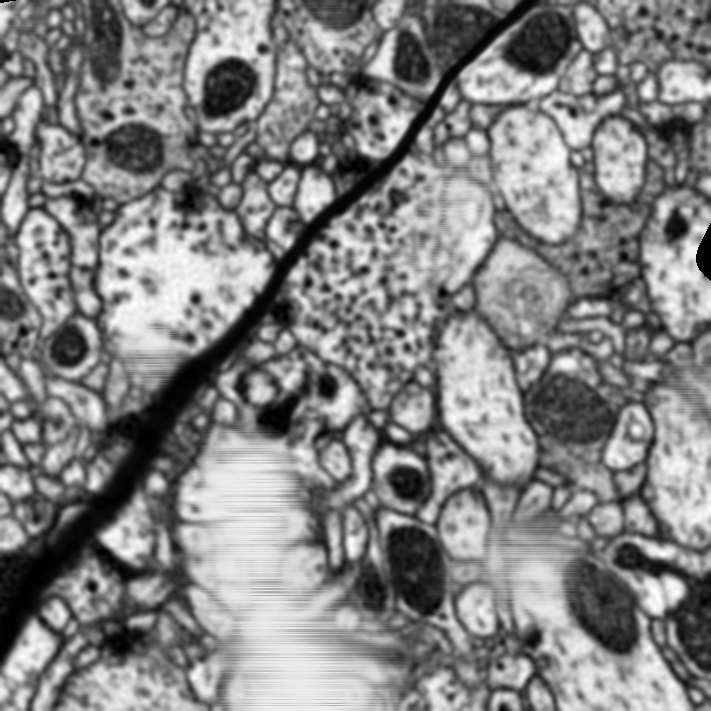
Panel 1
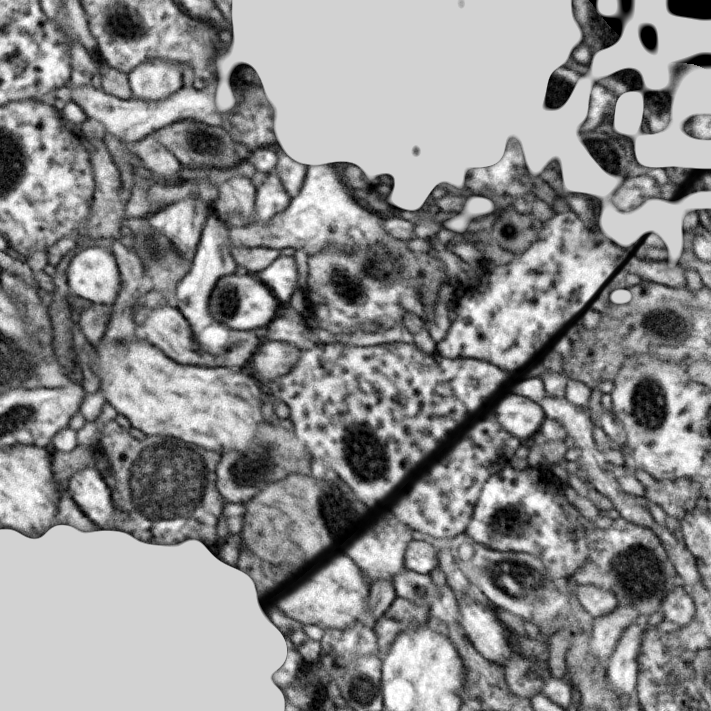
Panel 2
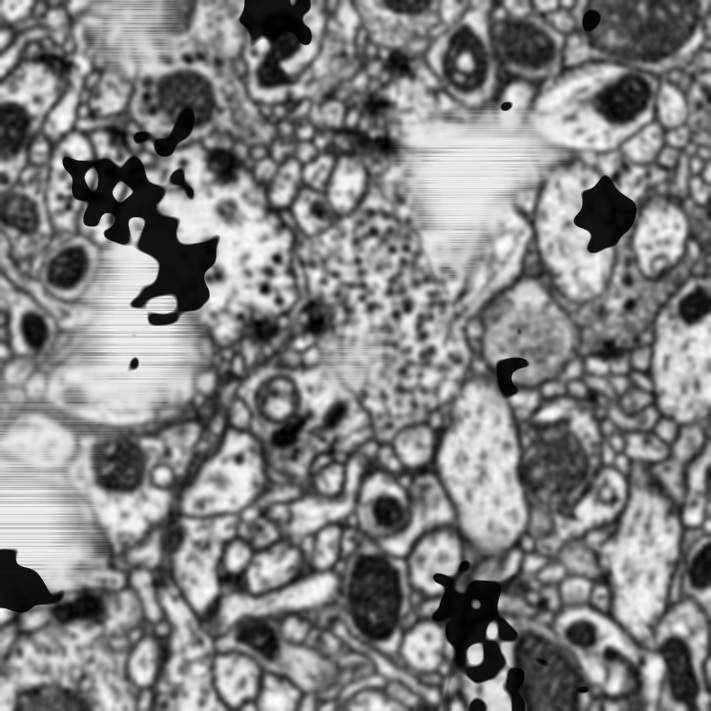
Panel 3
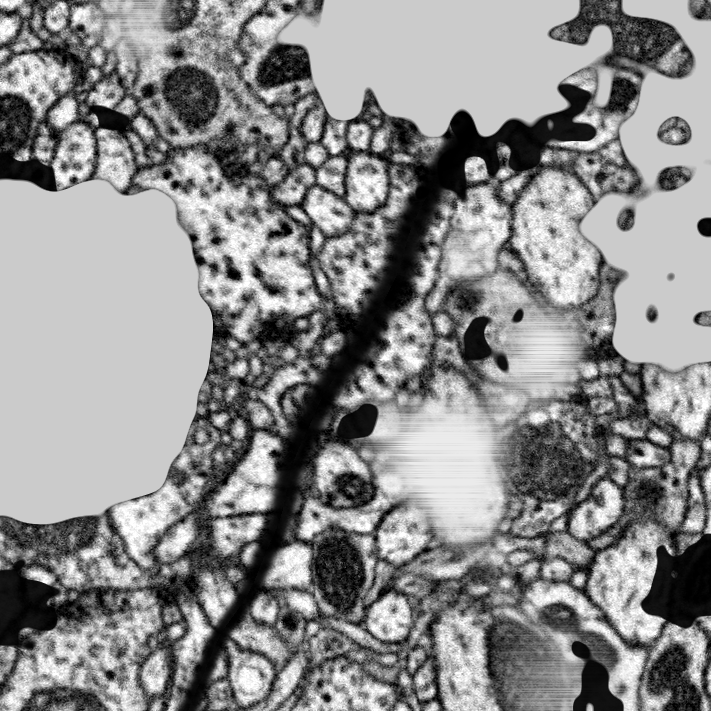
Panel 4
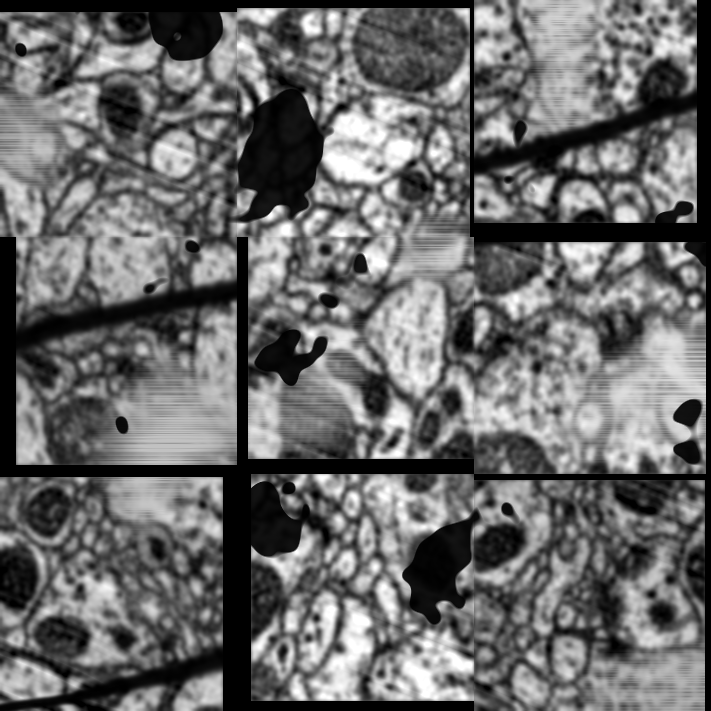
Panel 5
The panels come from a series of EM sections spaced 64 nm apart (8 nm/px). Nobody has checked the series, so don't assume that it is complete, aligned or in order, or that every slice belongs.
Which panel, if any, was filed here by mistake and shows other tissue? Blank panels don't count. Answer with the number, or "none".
none

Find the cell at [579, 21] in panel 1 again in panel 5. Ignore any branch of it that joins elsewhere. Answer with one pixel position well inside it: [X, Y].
[440, 149]

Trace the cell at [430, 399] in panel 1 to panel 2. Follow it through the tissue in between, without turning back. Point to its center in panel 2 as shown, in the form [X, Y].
[274, 357]

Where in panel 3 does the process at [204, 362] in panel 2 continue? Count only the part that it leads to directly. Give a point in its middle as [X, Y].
[433, 564]

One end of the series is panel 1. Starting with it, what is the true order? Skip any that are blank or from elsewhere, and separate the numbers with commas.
1, 3, 4, 5, 2

